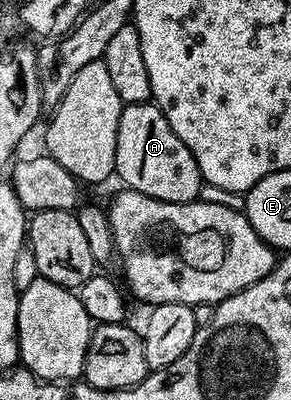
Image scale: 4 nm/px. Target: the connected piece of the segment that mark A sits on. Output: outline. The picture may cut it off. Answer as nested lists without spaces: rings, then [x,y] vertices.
[[[151,102],[124,105],[117,128],[115,174],[126,189],[166,202],[194,202],[200,197],[199,186],[204,185],[197,160],[193,160],[169,120],[165,120],[158,106]]]

